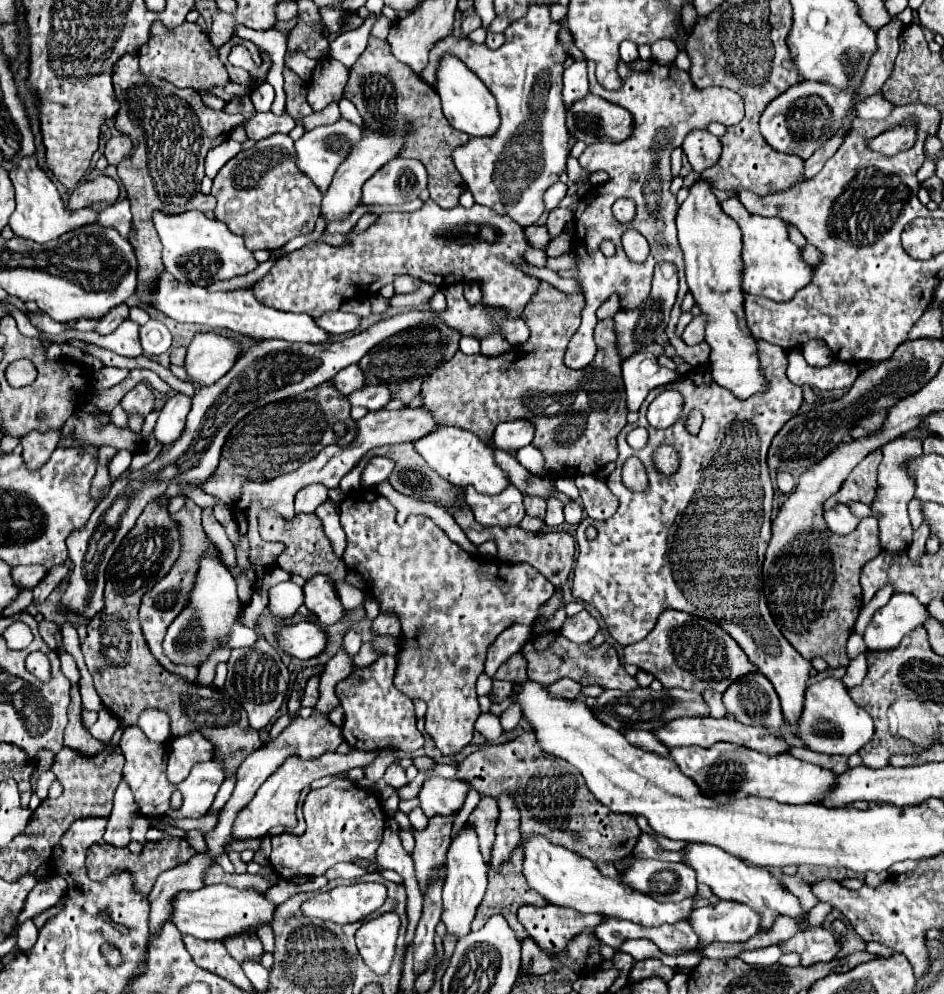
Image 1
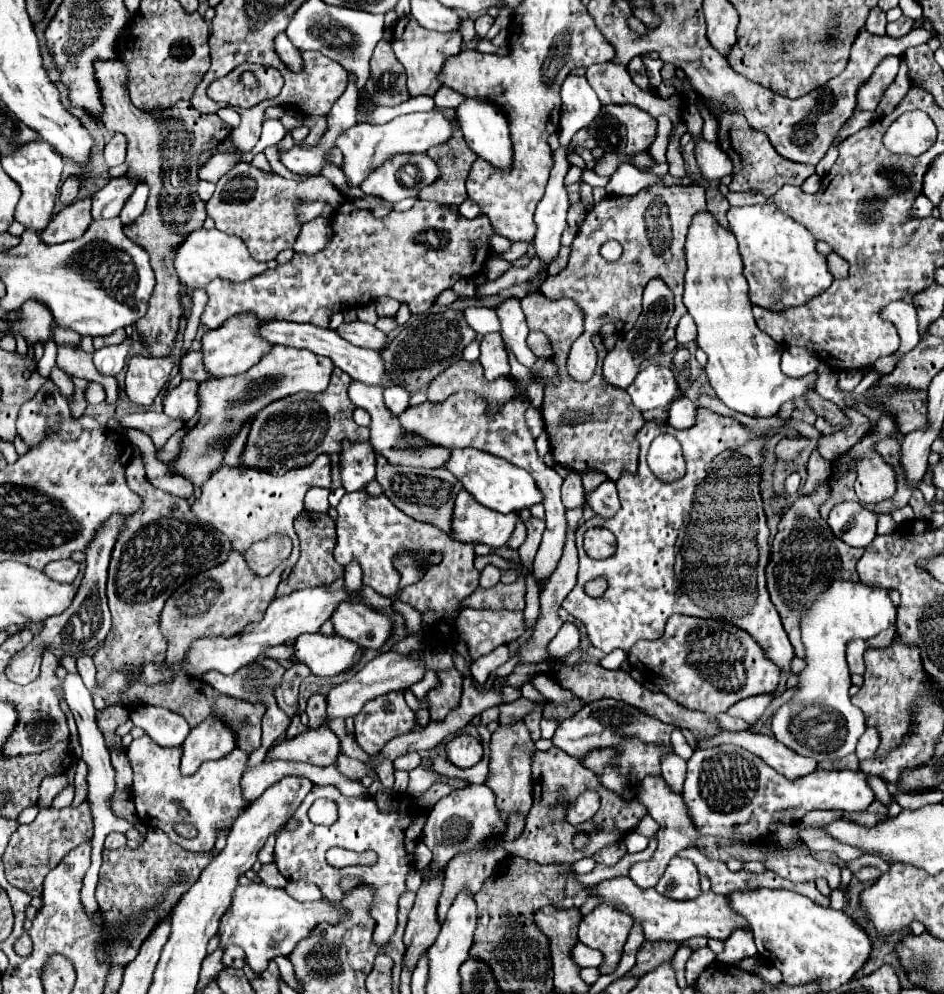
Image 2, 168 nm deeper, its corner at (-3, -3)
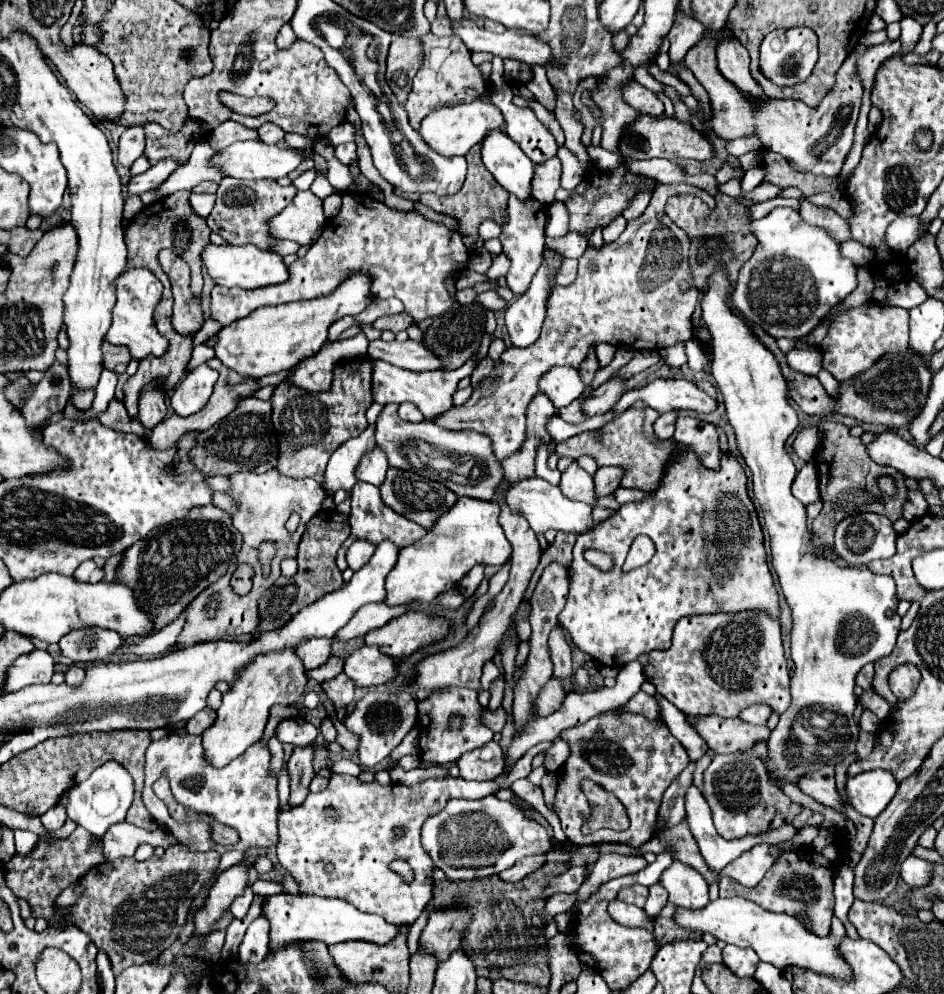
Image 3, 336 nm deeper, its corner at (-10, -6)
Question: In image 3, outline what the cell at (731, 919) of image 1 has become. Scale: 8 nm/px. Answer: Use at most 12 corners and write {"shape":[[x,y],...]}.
{"shape":[[726,946],[724,964],[740,978],[752,978],[760,962],[750,948]]}

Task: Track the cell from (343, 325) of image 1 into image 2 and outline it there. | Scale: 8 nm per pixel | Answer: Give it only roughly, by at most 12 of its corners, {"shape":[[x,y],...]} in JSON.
{"shape":[[343,323],[337,333],[365,349],[383,351],[389,339],[375,325]]}

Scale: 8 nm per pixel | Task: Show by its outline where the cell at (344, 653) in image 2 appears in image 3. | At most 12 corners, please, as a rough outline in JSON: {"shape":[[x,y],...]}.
{"shape":[[376,646],[344,660],[354,686],[374,686],[394,676],[394,660]]}

